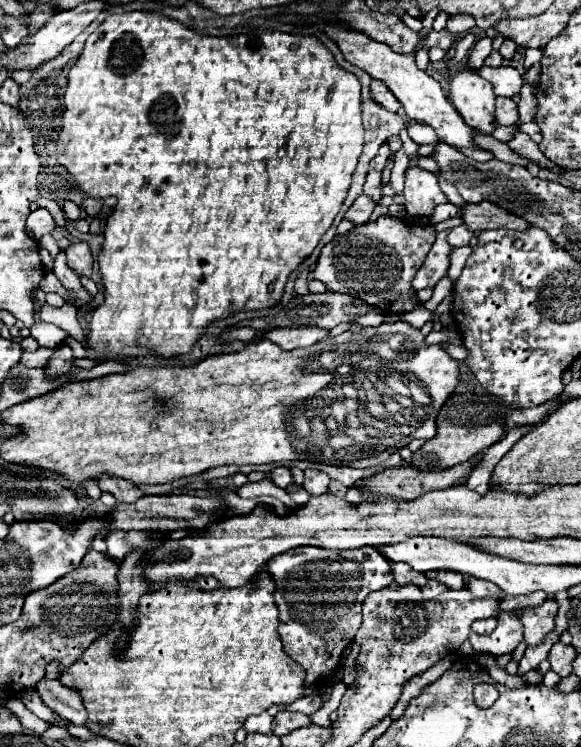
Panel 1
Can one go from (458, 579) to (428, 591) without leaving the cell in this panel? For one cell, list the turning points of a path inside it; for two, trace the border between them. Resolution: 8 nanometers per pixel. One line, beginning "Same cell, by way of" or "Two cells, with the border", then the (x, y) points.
Two cells, with the border (435, 577), (442, 584), (445, 584), (447, 586), (447, 589)

